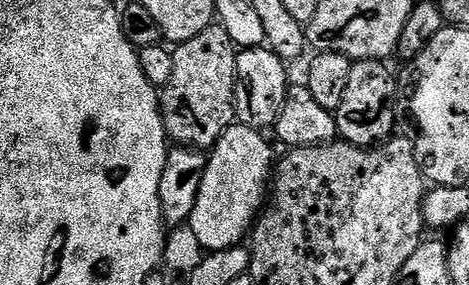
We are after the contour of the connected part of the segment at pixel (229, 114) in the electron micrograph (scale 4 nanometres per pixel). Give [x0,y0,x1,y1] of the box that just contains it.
[160,26,238,150]

